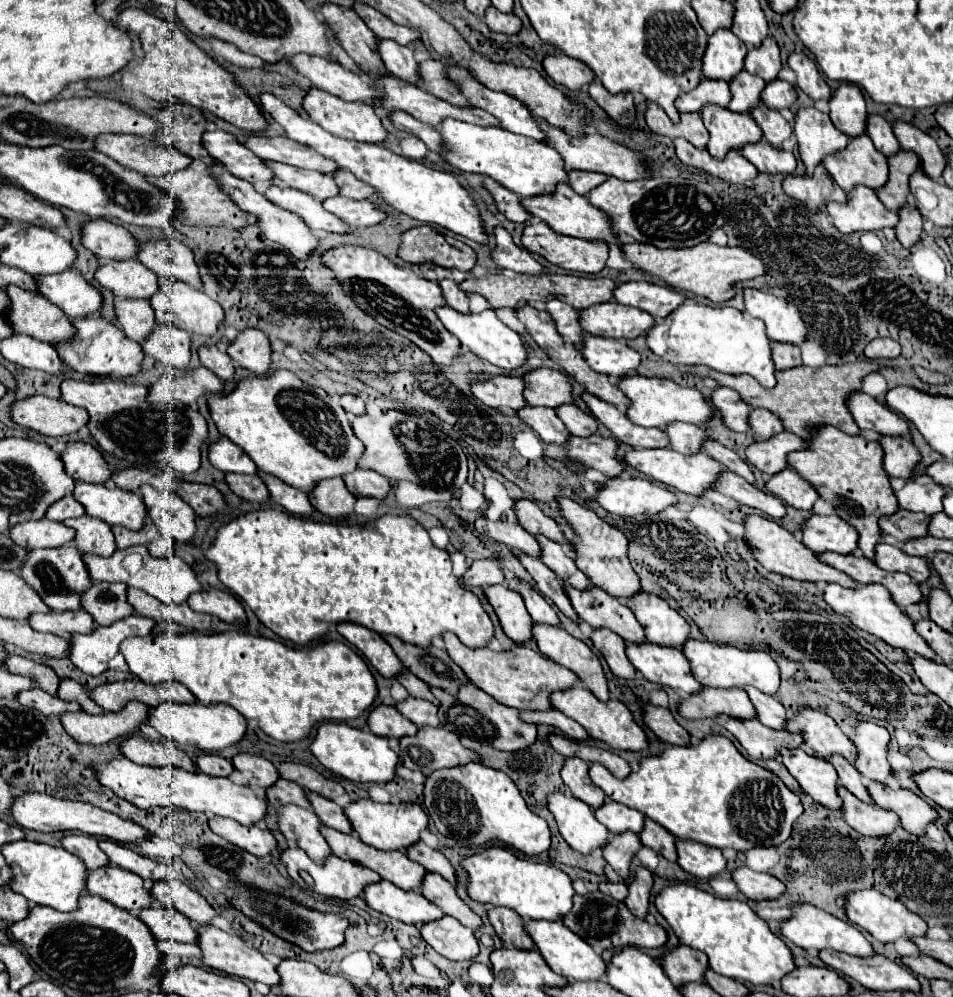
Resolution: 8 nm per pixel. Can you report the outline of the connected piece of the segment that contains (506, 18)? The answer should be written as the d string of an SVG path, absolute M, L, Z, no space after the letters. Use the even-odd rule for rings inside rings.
M489 6L485 12L485 24L489 26L489 30L503 32L503 34L515 34L521 28L521 20L515 14L499 12L493 6Z

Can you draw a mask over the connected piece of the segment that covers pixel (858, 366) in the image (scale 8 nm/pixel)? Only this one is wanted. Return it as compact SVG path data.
M863 360L855 364L841 364L841 366L821 366L821 368L809 368L809 366L799 366L799 368L789 368L787 372L777 372L777 386L767 390L763 388L753 376L723 376L721 372L711 372L709 368L689 368L695 376L711 376L715 378L721 386L729 386L737 390L743 400L747 400L749 406L765 408L775 412L783 424L785 430L801 436L803 440L811 438L813 428L819 426L835 426L847 434L861 434L859 426L855 424L853 416L849 414L847 408L847 398L853 392L861 390L861 382L867 374L877 372L879 364L873 360Z

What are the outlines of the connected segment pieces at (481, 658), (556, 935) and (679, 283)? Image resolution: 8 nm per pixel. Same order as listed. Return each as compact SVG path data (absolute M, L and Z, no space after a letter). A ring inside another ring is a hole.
M443 632L441 638L445 642L445 648L451 660L465 672L465 676L477 688L487 692L499 704L507 704L517 710L547 710L551 708L549 696L555 690L567 690L579 680L571 670L555 664L549 658L543 658L539 652L525 648L525 646L515 646L513 650L493 652L489 648L469 648L451 632Z
M529 920L525 922L525 932L531 936L543 960L553 968L553 972L565 976L567 980L601 980L605 976L605 962L601 960L601 956L595 954L595 950L587 942L575 936L561 922Z
M711 242L697 244L695 248L683 248L683 250L659 250L651 244L625 244L623 246L625 258L629 258L635 266L639 266L643 272L663 278L669 286L677 290L685 290L697 296L705 296L711 302L725 302L735 296L735 288L745 282L753 280L765 274L765 268L761 268L761 260L751 254L745 248L729 248L729 246L717 246Z

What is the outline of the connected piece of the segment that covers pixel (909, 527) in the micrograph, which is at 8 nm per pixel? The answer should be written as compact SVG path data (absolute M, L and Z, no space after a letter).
M899 510L893 516L883 516L879 520L879 526L883 528L885 534L897 538L897 540L913 540L913 538L923 538L929 536L929 520L931 516L919 514L919 512L909 512L909 510Z

